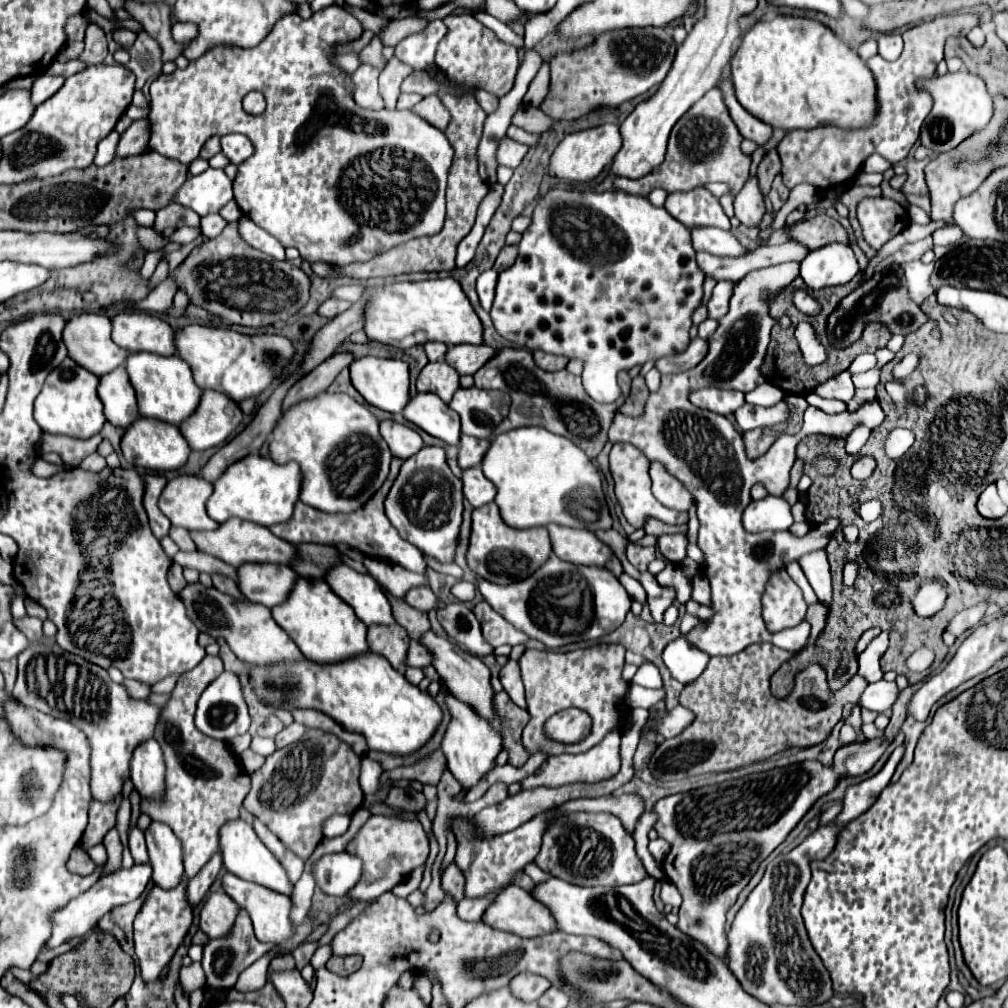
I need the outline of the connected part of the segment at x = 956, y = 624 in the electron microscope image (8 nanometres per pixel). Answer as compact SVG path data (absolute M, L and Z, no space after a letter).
M980 605L980 607L972 607L972 609L962 611L960 615L956 615L956 617L954 617L954 621L950 623L948 631L952 631L954 635L964 633L966 629L974 627L974 625L982 619L982 613L984 613L984 611L986 611L986 605Z

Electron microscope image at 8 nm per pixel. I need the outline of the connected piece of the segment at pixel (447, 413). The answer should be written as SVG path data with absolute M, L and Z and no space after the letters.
M416 393L402 415L406 421L448 445L458 445L460 441L460 417L434 393Z

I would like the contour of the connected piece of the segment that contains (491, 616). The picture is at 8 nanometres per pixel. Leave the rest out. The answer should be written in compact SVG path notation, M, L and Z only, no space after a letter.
M484 599L480 603L476 603L472 611L474 611L476 619L482 625L484 639L492 647L498 647L498 645L524 645L528 641L528 637L522 631L514 629L514 625L510 625L506 619L502 619Z

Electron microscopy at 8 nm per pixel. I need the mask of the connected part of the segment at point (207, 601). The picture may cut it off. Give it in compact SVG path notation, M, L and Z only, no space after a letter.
M188 583L180 591L180 599L192 619L192 623L198 627L200 633L208 633L214 639L224 637L232 653L246 661L256 665L270 665L278 661L292 661L302 659L300 649L292 643L292 639L286 635L286 631L272 619L272 613L268 607L234 599L232 595L220 593L216 587L204 587L198 583Z

